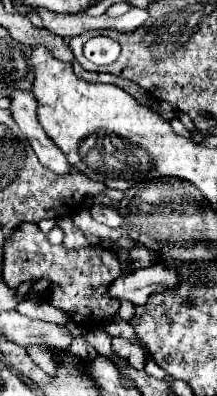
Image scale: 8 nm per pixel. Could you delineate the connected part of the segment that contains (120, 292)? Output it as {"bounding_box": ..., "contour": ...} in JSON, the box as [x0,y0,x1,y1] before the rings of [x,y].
{"bounding_box":[107,267,181,307],"contour":[[[145,267],[131,275],[121,275],[107,287],[107,295],[113,299],[127,299],[135,307],[143,305],[147,297],[155,291],[163,291],[167,287],[175,287],[181,281],[181,271],[175,267]]]}

